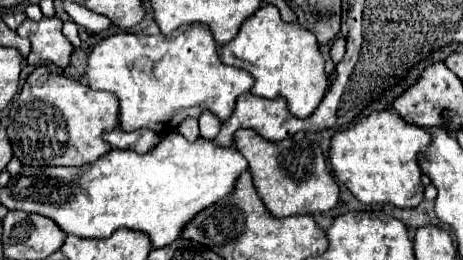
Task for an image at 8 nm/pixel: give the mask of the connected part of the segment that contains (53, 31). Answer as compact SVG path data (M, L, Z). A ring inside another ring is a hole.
M43 16L39 22L33 22L27 18L17 28L19 36L31 40L31 52L27 56L27 64L39 66L39 64L53 62L59 68L69 66L73 46L63 36L61 28L63 28L63 22L57 16L51 16L51 18Z

